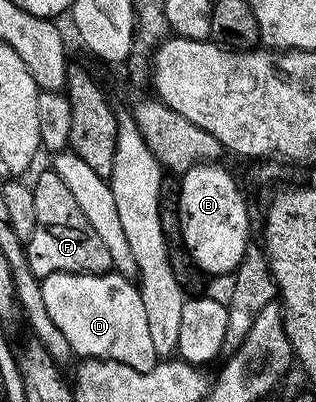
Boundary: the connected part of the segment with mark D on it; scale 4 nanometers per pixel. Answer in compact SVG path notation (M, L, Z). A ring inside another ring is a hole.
M115 270L102 272L98 276L90 274L82 274L81 272L55 272L40 280L43 301L46 304L46 310L49 311L50 318L57 324L59 330L70 342L73 353L80 358L99 358L101 360L117 360L126 366L134 366L134 370L142 370L149 372L154 363L154 353L152 351L152 343L150 342L150 326L146 322L146 306L142 306L142 298L140 297L140 289L131 279L120 276Z

